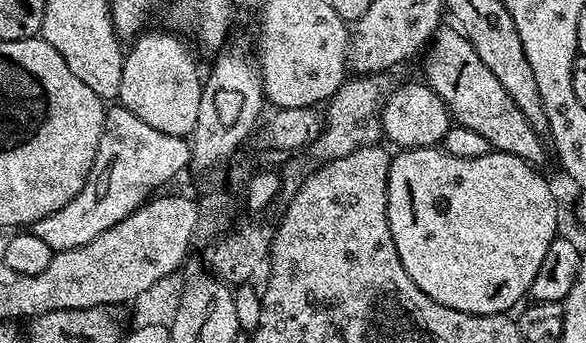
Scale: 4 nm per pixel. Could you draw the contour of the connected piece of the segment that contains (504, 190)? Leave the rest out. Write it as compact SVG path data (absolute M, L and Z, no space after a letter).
M443 147L406 148L397 151L391 157L392 165L388 175L388 221L390 234L394 238L394 246L398 250L398 258L402 266L406 266L406 274L434 302L442 306L450 306L450 310L462 310L471 316L498 316L511 313L512 307L523 296L527 297L532 290L532 283L538 274L538 266L542 266L542 258L546 258L546 250L550 250L550 242L557 239L556 232L556 196L552 188L539 176L533 165L527 164L509 152L490 150L482 154L482 158L454 158L446 154Z

